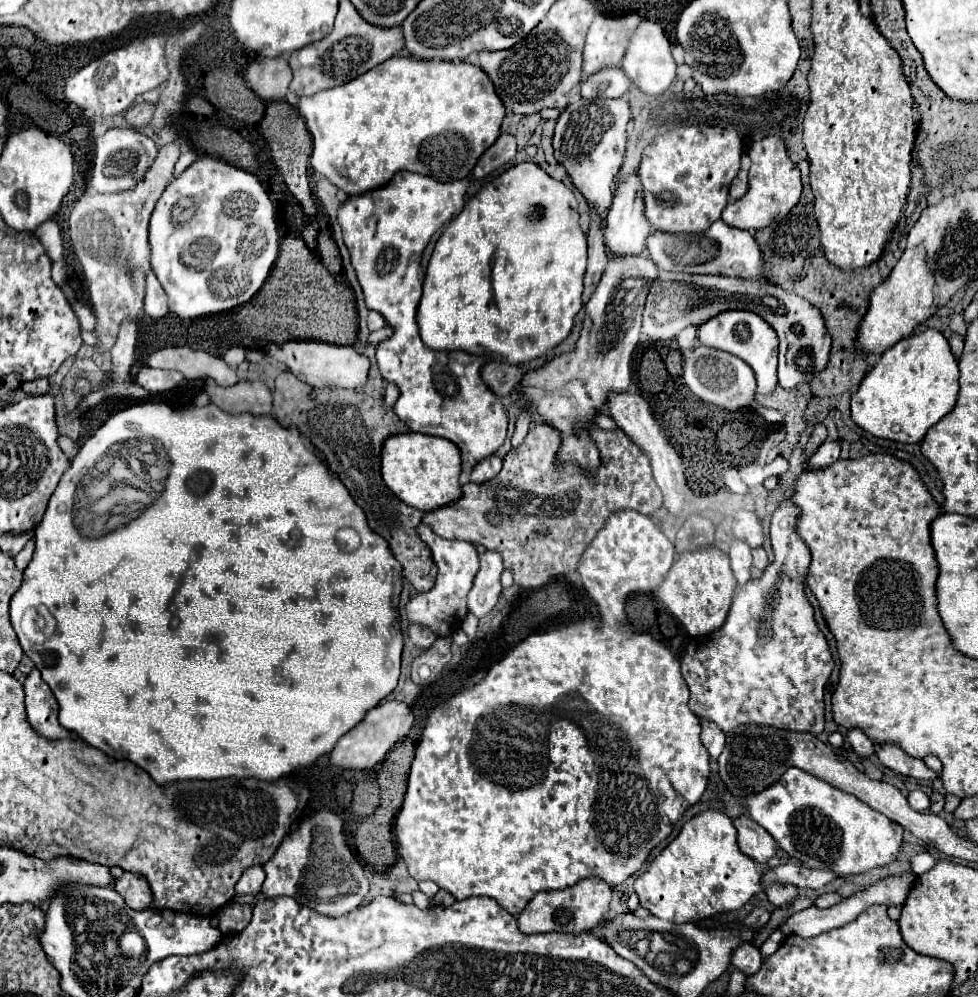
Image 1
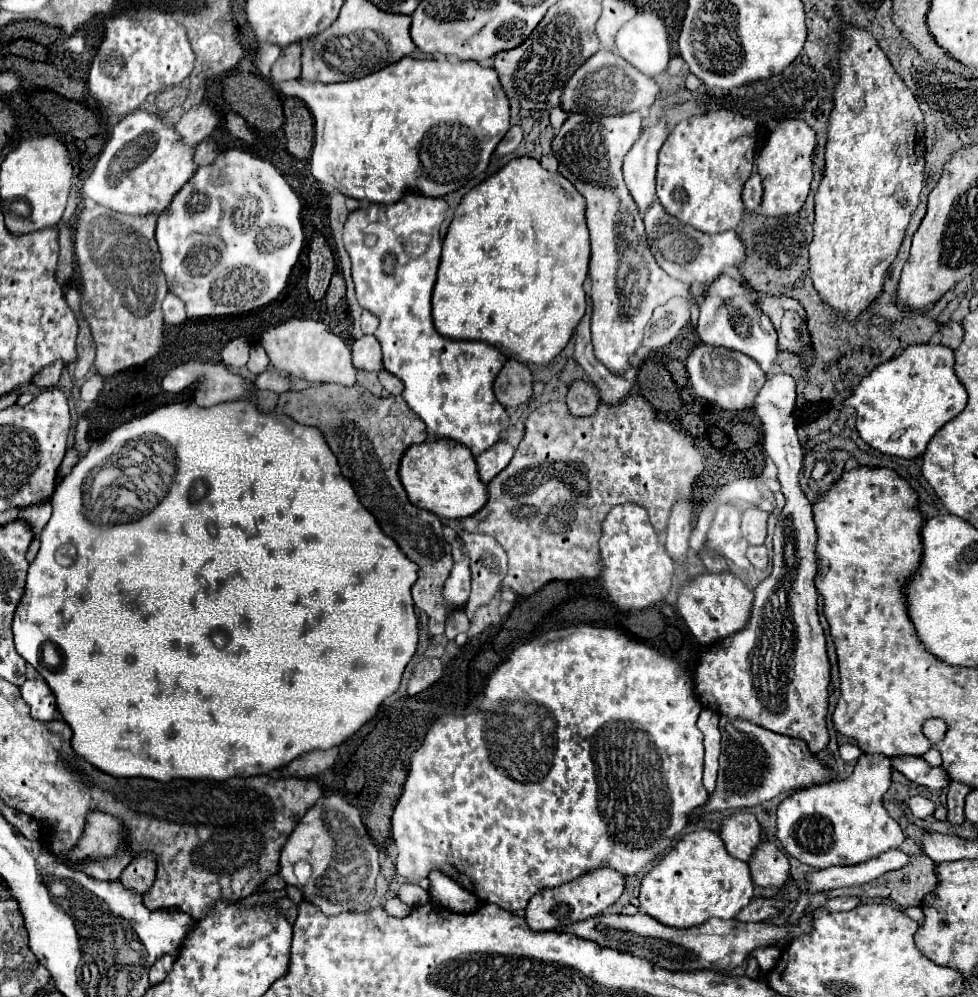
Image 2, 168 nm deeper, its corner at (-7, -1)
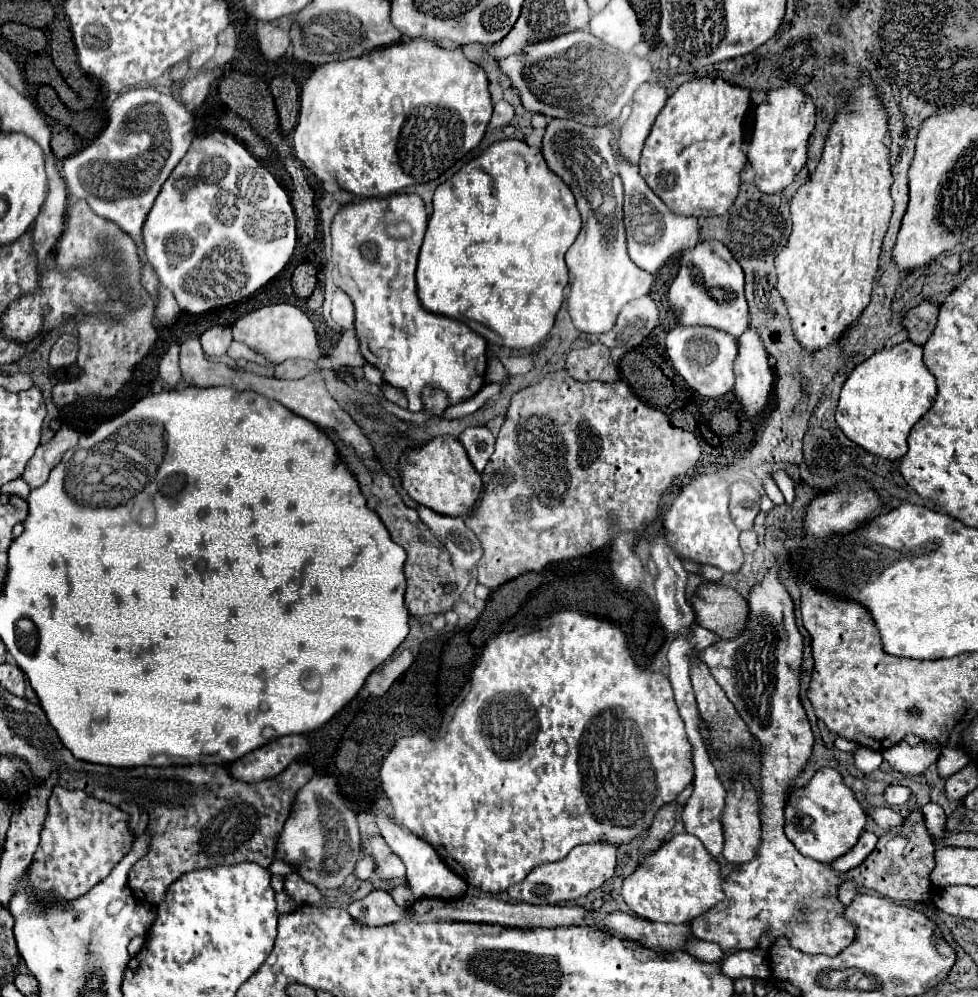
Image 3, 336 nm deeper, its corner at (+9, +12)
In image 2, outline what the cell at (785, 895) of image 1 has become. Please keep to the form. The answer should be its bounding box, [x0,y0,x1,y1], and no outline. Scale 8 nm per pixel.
[748,842,788,888]

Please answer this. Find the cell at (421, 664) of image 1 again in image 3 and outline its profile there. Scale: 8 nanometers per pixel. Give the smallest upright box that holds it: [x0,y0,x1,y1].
[366,649,414,695]

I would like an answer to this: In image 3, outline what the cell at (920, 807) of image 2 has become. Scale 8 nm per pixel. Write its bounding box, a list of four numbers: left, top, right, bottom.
[884,785,912,805]

